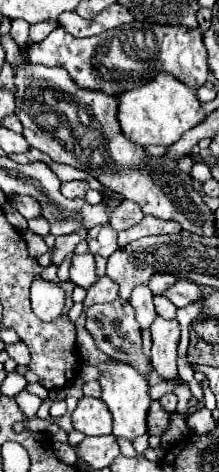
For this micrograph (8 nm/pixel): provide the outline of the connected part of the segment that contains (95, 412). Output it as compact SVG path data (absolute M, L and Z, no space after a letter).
M84 396L72 412L72 424L74 430L86 436L112 434L112 416L108 414L108 406L104 406L100 398Z

